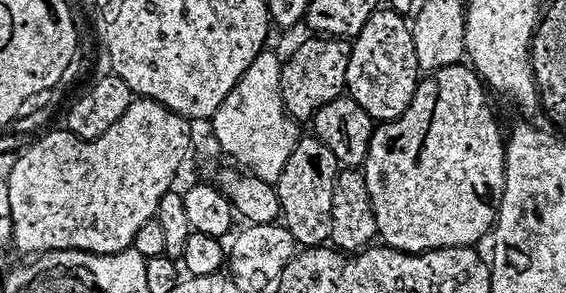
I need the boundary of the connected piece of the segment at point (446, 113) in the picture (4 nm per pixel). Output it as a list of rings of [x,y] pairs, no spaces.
[[[457,64],[433,70],[419,79],[412,102],[398,118],[384,120],[372,131],[370,148],[363,164],[366,192],[370,192],[370,204],[374,208],[376,233],[379,241],[385,246],[393,246],[395,250],[404,250],[408,254],[422,254],[426,250],[441,250],[447,246],[472,246],[484,233],[493,229],[496,215],[500,208],[500,197],[504,191],[504,148],[505,135],[500,135],[500,126],[488,107],[488,98],[484,95],[485,83],[479,74],[468,64]]]

